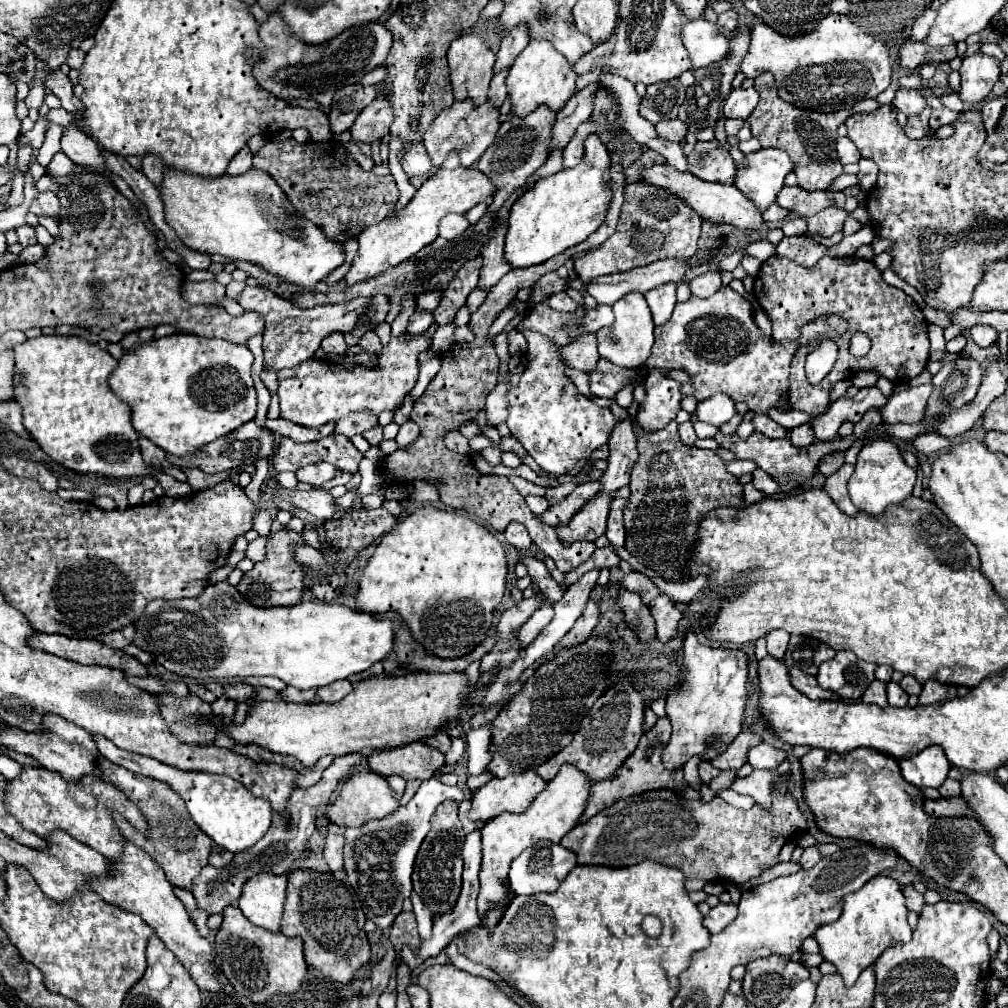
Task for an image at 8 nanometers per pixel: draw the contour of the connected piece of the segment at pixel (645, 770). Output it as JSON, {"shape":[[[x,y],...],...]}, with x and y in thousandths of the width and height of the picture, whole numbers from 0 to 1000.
{"shape":[[[663,711],[653,713],[649,723],[637,729],[633,743],[619,755],[619,759],[613,763],[613,769],[605,775],[595,775],[595,777],[587,779],[585,793],[581,795],[581,805],[577,807],[577,813],[573,813],[573,816],[581,816],[585,811],[589,811],[593,805],[609,799],[613,793],[619,793],[625,789],[635,789],[635,787],[647,785],[647,783],[677,783],[677,781],[681,781],[677,765],[661,765],[657,759],[657,753],[655,753],[657,743],[661,741],[661,737],[665,733],[665,727],[667,727],[667,719],[665,719]]]}

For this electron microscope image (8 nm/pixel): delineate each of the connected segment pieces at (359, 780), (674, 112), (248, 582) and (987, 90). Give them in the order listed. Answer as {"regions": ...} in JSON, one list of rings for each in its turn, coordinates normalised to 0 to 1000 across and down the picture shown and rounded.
{"regions":[[[[357,765],[347,769],[347,773],[341,777],[335,793],[331,797],[325,799],[323,803],[323,811],[339,820],[357,820],[369,813],[379,813],[383,809],[387,809],[397,797],[391,793],[389,783],[383,777],[383,771],[371,767],[371,765]]],[[[673,78],[643,84],[635,102],[635,114],[645,122],[655,122],[673,116],[673,108],[679,102],[679,86]]],[[[280,525],[266,533],[264,541],[264,555],[254,559],[250,566],[242,568],[240,576],[236,578],[236,586],[254,602],[276,602],[276,600],[296,600],[302,584],[302,568],[300,563],[292,555],[292,539],[302,537],[298,529]]],[[[970,51],[962,57],[956,57],[952,74],[954,74],[954,82],[950,88],[952,98],[956,102],[972,102],[982,96],[984,86],[990,80],[992,63]]]]}

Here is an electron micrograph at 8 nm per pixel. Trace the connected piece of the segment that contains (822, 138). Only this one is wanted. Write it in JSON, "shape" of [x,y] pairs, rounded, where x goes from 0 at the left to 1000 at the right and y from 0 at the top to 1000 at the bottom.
{"shape":[[[756,72],[748,78],[748,88],[754,92],[754,102],[742,116],[746,136],[754,140],[758,148],[770,146],[782,152],[784,160],[788,162],[788,172],[792,176],[792,184],[800,189],[819,189],[831,174],[837,172],[835,162],[831,162],[827,144],[831,140],[831,124],[835,124],[841,116],[843,110],[825,110],[825,112],[813,112],[813,110],[804,110],[804,108],[794,108],[788,106],[772,96],[768,74]]]}

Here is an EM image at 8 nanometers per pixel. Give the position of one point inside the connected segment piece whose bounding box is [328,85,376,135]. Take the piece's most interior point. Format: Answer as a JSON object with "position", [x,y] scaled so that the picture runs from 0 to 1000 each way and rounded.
{"position":[344,103]}

